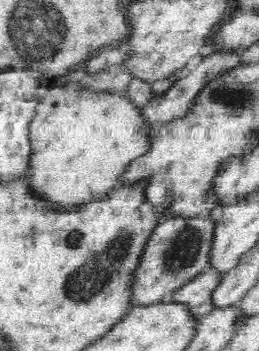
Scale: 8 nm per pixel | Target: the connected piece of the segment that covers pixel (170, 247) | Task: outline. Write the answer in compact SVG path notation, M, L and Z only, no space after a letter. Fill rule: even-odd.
M175 216L160 222L145 246L145 252L141 254L141 264L135 272L133 305L148 305L166 300L173 292L191 282L204 268L210 266L216 220L213 219L212 222L213 230L187 230L187 217Z

